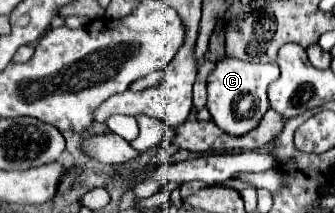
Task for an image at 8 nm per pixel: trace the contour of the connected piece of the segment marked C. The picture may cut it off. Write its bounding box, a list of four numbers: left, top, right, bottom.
[208,58,280,136]

